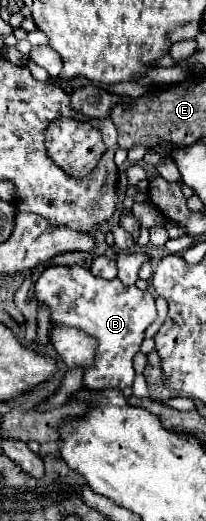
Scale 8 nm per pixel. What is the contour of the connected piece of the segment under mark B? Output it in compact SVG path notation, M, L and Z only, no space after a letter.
M48 265L38 281L36 281L36 299L38 303L46 305L50 309L52 321L58 323L66 323L72 327L78 327L82 331L86 331L88 335L92 335L94 339L98 339L98 351L96 351L96 361L92 367L84 369L84 385L90 389L126 389L132 385L134 381L134 367L132 367L132 357L140 351L140 343L144 339L144 331L146 327L156 319L156 305L154 305L154 295L146 289L140 291L136 285L126 287L120 279L108 281L102 277L92 275L88 269L80 267L80 265Z

